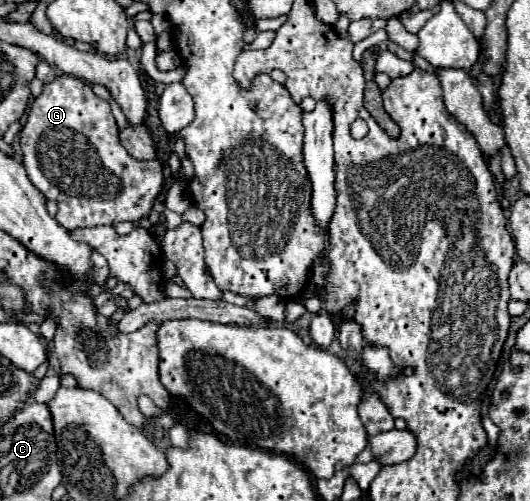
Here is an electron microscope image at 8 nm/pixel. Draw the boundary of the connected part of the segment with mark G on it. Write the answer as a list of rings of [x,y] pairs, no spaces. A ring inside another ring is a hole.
[[[62,74],[58,76],[56,80],[44,84],[44,90],[42,94],[32,102],[30,106],[30,114],[28,114],[28,120],[20,132],[20,146],[22,146],[22,154],[24,154],[24,168],[28,172],[28,178],[30,182],[40,190],[40,194],[48,200],[54,200],[58,204],[58,212],[56,212],[56,220],[66,228],[66,230],[76,230],[76,228],[82,228],[82,226],[98,226],[98,224],[110,224],[110,226],[116,226],[118,222],[124,222],[124,220],[130,220],[130,222],[138,222],[142,216],[148,216],[148,212],[152,210],[152,204],[154,200],[158,198],[160,190],[162,190],[162,182],[164,182],[164,174],[162,174],[162,164],[158,160],[134,160],[118,142],[118,128],[116,128],[116,122],[114,122],[114,116],[110,112],[110,106],[108,102],[100,100],[92,88],[76,78],[76,76],[68,76],[68,74]]]

